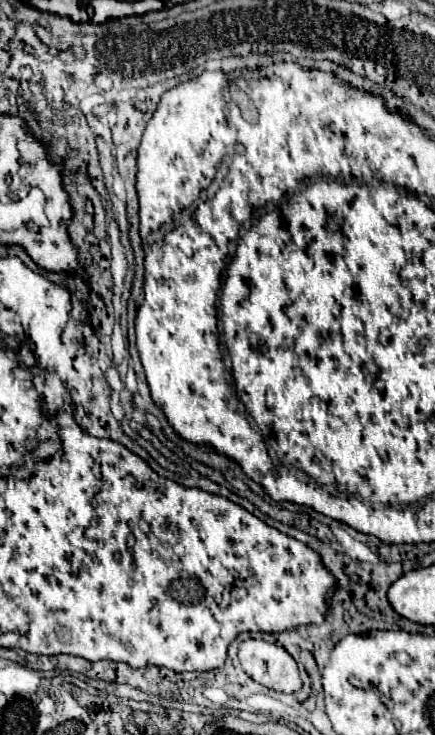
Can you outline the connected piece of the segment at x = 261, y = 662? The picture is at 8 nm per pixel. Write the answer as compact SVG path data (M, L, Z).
M243 641L239 645L239 661L243 671L257 683L281 691L295 693L301 689L301 679L293 657L279 645L265 641Z

